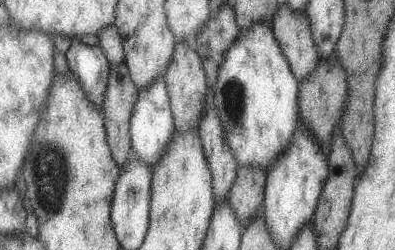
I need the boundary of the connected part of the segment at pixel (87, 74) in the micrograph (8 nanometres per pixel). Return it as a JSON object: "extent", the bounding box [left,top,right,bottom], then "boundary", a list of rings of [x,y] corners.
{"extent":[64,40,110,108],"boundary":[[[73,40],[64,56],[70,74],[77,79],[85,97],[101,108],[110,67],[101,48]]]}

